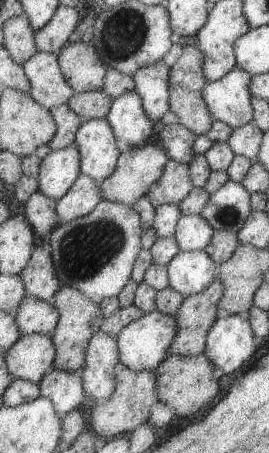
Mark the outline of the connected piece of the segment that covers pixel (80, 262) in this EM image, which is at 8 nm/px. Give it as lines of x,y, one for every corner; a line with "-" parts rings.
104,199
92,213
61,222
49,238
61,284
77,287
98,304
119,296
133,279
135,263
144,249
145,230
141,215
132,206

